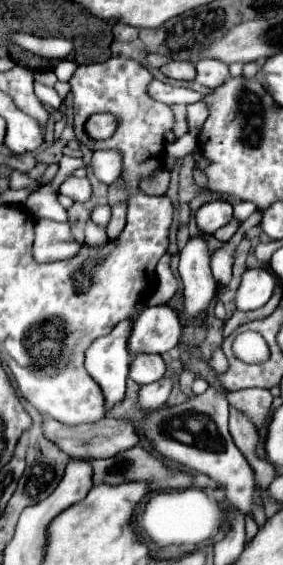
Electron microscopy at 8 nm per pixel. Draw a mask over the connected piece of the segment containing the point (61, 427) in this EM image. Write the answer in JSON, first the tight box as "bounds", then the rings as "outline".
{"bounds":[42,415,138,459],"outline":[[[108,415],[104,421],[96,421],[92,425],[74,425],[74,427],[58,423],[52,417],[42,417],[42,433],[60,451],[64,451],[68,457],[76,457],[76,459],[108,459],[120,451],[126,451],[128,447],[138,445],[138,435],[134,431],[134,425],[128,421],[118,421],[112,415]]]}

